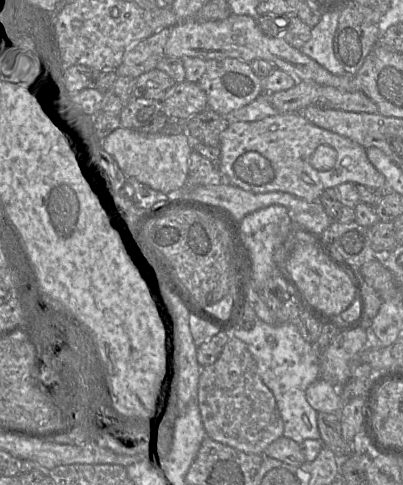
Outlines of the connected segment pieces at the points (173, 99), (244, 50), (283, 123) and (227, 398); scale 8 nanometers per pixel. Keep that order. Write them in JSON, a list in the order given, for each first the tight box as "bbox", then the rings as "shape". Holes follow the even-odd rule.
[{"bbox":[162,81,205,121],"shape":[[[188,81],[176,83],[172,93],[162,101],[162,114],[179,121],[187,121],[205,109],[205,91],[197,83]]]},{"bbox":[164,13,359,91],"shape":[[[232,13],[228,18],[217,21],[196,22],[187,20],[170,28],[170,35],[164,47],[165,57],[198,57],[204,60],[234,58],[246,63],[266,60],[297,82],[309,82],[321,86],[331,86],[341,91],[359,91],[355,76],[337,76],[328,72],[301,50],[289,45],[283,37],[268,37],[251,16]]]},{"bbox":[217,113,386,202],"shape":[[[301,113],[230,123],[220,135],[219,147],[221,154],[217,164],[223,182],[248,192],[284,192],[314,202],[319,200],[324,190],[343,183],[386,189],[385,177],[370,163],[365,148],[312,124]],[[321,145],[328,145],[337,153],[336,163],[331,170],[319,171],[311,164],[312,155]]]},{"bbox":[199,338,284,454],"shape":[[[237,338],[226,343],[214,363],[204,366],[199,409],[206,437],[246,453],[263,454],[273,441],[283,436],[284,423],[274,394],[260,377],[247,345]]]}]

